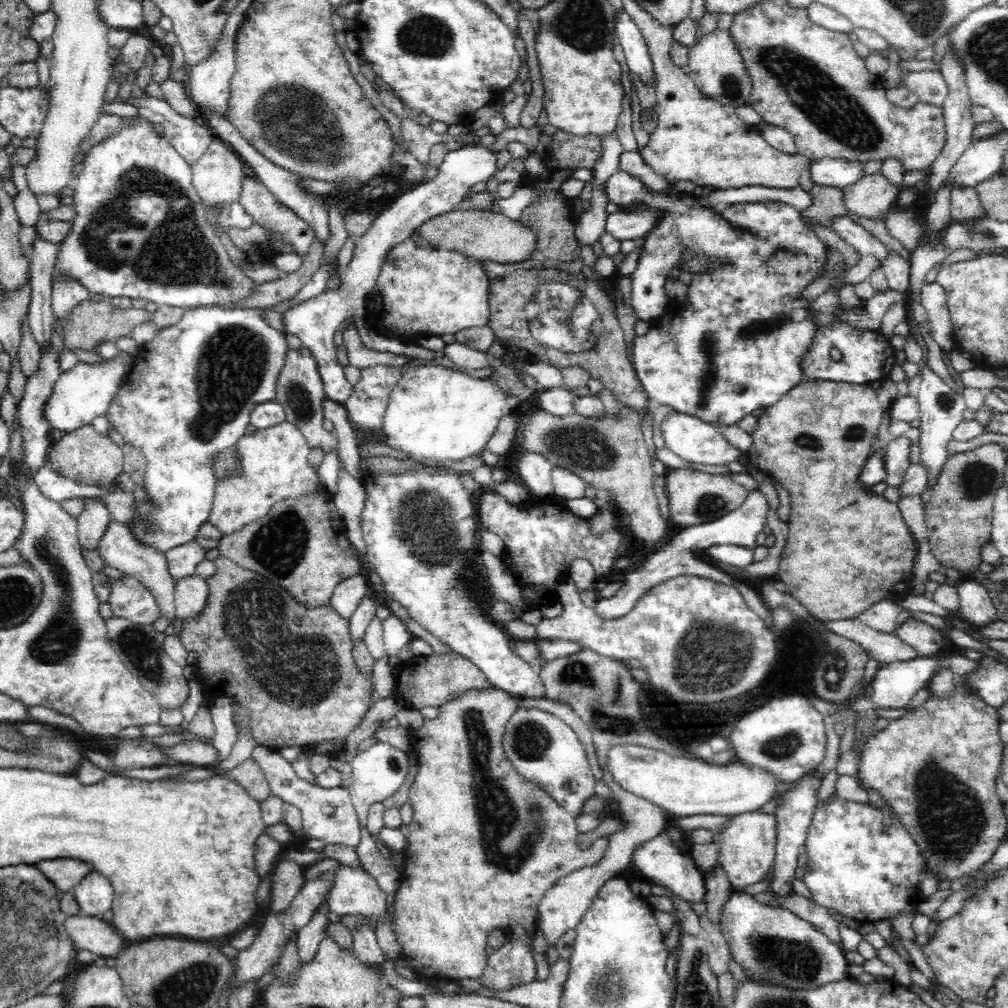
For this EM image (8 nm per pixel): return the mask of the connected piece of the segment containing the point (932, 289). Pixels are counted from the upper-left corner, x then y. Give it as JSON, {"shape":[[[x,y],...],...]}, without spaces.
{"shape":[[[927,282],[922,286],[920,295],[921,305],[926,310],[928,325],[932,331],[932,337],[945,351],[957,347],[953,337],[953,328],[950,320],[950,311],[946,304],[944,289],[935,282]]]}

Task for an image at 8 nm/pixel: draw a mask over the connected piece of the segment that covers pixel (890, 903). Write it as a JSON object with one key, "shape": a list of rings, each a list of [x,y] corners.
{"shape":[[[834,800],[814,813],[807,832],[807,860],[801,880],[818,906],[834,908],[871,925],[884,916],[894,918],[912,896],[916,898],[916,892],[910,892],[918,886],[926,861],[890,807],[876,810],[866,804]]]}

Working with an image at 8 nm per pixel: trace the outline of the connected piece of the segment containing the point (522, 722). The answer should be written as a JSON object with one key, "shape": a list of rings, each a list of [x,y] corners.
{"shape":[[[518,707],[504,728],[502,748],[518,775],[532,781],[566,812],[577,816],[584,802],[595,796],[596,779],[576,733],[560,717],[536,707]]]}

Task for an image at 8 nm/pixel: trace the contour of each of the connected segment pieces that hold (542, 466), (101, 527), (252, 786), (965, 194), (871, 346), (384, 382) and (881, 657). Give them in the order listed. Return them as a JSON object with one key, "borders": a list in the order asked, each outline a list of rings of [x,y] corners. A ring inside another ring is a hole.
{"borders":[[[[524,452],[517,464],[518,474],[532,490],[536,497],[553,493],[553,480],[549,462],[537,452]]],[[[90,500],[85,504],[83,511],[77,516],[78,536],[83,549],[99,554],[99,542],[111,519],[109,510],[98,503],[98,500]]],[[[253,756],[225,774],[238,784],[241,784],[260,803],[267,797],[265,774]]],[[[954,186],[951,188],[950,209],[951,218],[954,221],[986,218],[976,189],[972,186]]],[[[839,317],[834,318],[828,325],[817,326],[812,344],[806,350],[801,360],[802,376],[805,379],[814,378],[857,385],[871,384],[876,380],[888,378],[897,365],[895,348],[876,327],[856,328]],[[832,348],[838,348],[842,354],[838,362],[830,356]]],[[[376,365],[361,370],[360,380],[353,385],[353,392],[350,392],[348,400],[342,403],[344,409],[346,409],[348,423],[350,423],[355,435],[368,435],[371,440],[372,435],[382,433],[390,393],[402,374],[400,367],[393,366]]],[[[859,617],[826,621],[825,628],[838,636],[858,643],[867,654],[883,664],[914,660],[917,652],[896,636],[882,634],[860,621]]]]}

